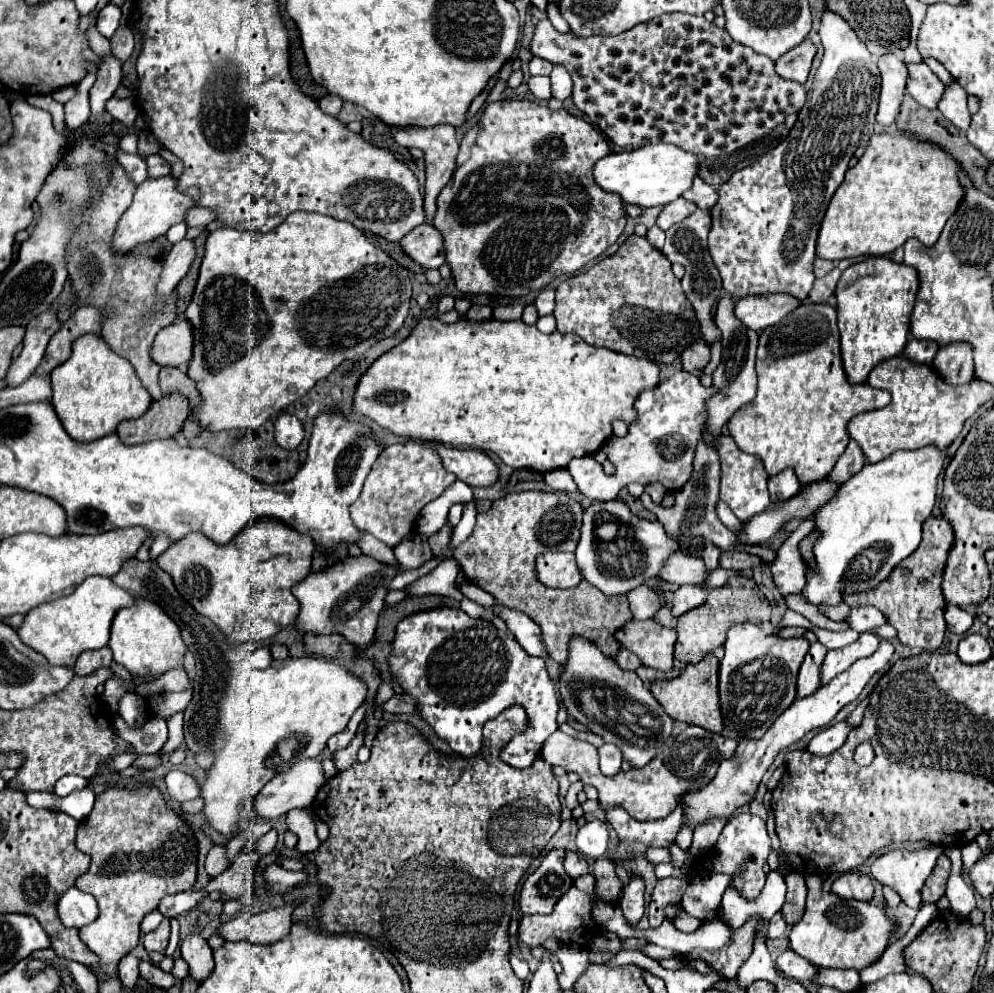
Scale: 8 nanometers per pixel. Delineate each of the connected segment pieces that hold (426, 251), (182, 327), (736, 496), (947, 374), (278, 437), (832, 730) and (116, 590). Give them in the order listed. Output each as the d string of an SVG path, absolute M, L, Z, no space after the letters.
M423 223L401 239L403 251L425 269L439 269L445 263L443 235L431 225Z
M185 319L163 327L151 347L151 359L159 367L179 367L191 359L193 349L193 331Z
M724 436L715 441L715 447L719 451L721 461L721 501L725 501L739 521L751 519L751 515L759 515L759 511L765 511L771 501L767 493L767 473L763 469L763 463L755 455L743 453L731 436Z
M955 343L941 347L933 359L935 373L953 387L971 381L973 377L973 355L967 343Z
M281 413L277 417L277 421L275 421L275 441L279 443L279 447L293 451L293 449L299 447L303 437L305 437L303 425L295 415Z
M849 721L835 723L835 725L823 729L819 735L815 735L815 737L809 741L807 749L813 751L815 755L833 753L835 749L839 749L839 747L845 743L845 739L847 739L847 735L851 733L851 729L853 729L853 725L851 725Z
M87 577L75 593L29 611L17 633L25 645L51 659L51 665L73 667L83 651L107 645L115 613L133 603L135 597L127 589L115 585L109 577Z

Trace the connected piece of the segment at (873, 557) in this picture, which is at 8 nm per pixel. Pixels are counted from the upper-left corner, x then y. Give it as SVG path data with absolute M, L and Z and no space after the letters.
M923 447L917 451L897 451L889 455L887 459L865 465L857 475L853 475L847 483L839 487L835 493L835 499L831 503L825 503L819 509L819 515L815 515L815 529L819 533L813 555L817 569L807 567L807 585L801 591L803 599L815 607L821 605L841 605L845 593L863 593L875 589L881 581L885 581L891 571L909 557L921 541L921 527L923 521L931 517L933 505L935 505L935 491L937 491L937 475L941 471L945 459L945 451L939 451L935 447Z

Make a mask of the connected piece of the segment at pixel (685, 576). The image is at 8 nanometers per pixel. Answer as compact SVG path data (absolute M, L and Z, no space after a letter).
M677 551L675 555L671 555L671 559L667 559L667 563L663 563L663 571L659 571L659 577L677 585L699 585L705 573L707 569L703 559Z

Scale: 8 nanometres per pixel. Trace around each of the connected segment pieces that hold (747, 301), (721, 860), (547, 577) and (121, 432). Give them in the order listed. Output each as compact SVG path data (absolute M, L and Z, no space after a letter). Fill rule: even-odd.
M777 293L777 295L755 295L755 297L741 297L735 301L735 317L753 331L763 331L775 323L779 323L787 313L799 307L801 301Z
M739 813L739 815L731 817L729 823L725 825L715 849L717 849L717 855L711 861L705 861L703 865L715 873L729 873L729 875L735 873L735 879L731 885L737 887L743 893L743 897L753 899L765 883L763 865L765 865L767 855L771 851L771 837L767 833L765 821L759 819L757 815L751 815L751 813ZM739 871L741 871L741 875L737 875Z
M543 553L537 557L539 581L547 587L571 589L581 583L573 553Z
M165 395L161 401L153 401L143 417L121 421L117 435L125 445L139 445L153 439L171 439L181 431L187 415L187 397Z

